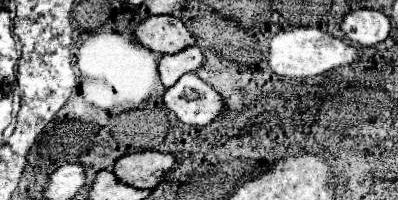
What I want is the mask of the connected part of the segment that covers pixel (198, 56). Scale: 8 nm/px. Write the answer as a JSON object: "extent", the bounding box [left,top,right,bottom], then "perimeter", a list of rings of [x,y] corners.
{"extent":[160,47,204,89],"perimeter":[[[188,47],[176,55],[164,55],[160,59],[160,79],[162,85],[168,89],[172,87],[182,75],[192,73],[204,65],[204,53],[198,47]]]}

